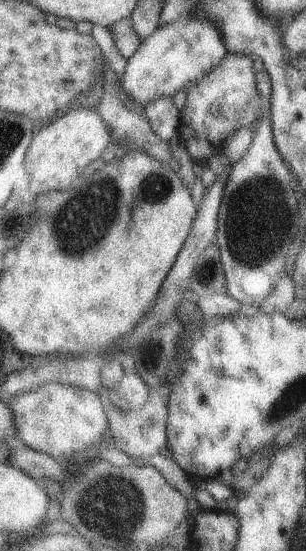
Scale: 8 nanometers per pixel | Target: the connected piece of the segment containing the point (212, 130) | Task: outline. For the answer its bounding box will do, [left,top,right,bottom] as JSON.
[180,53,262,165]

